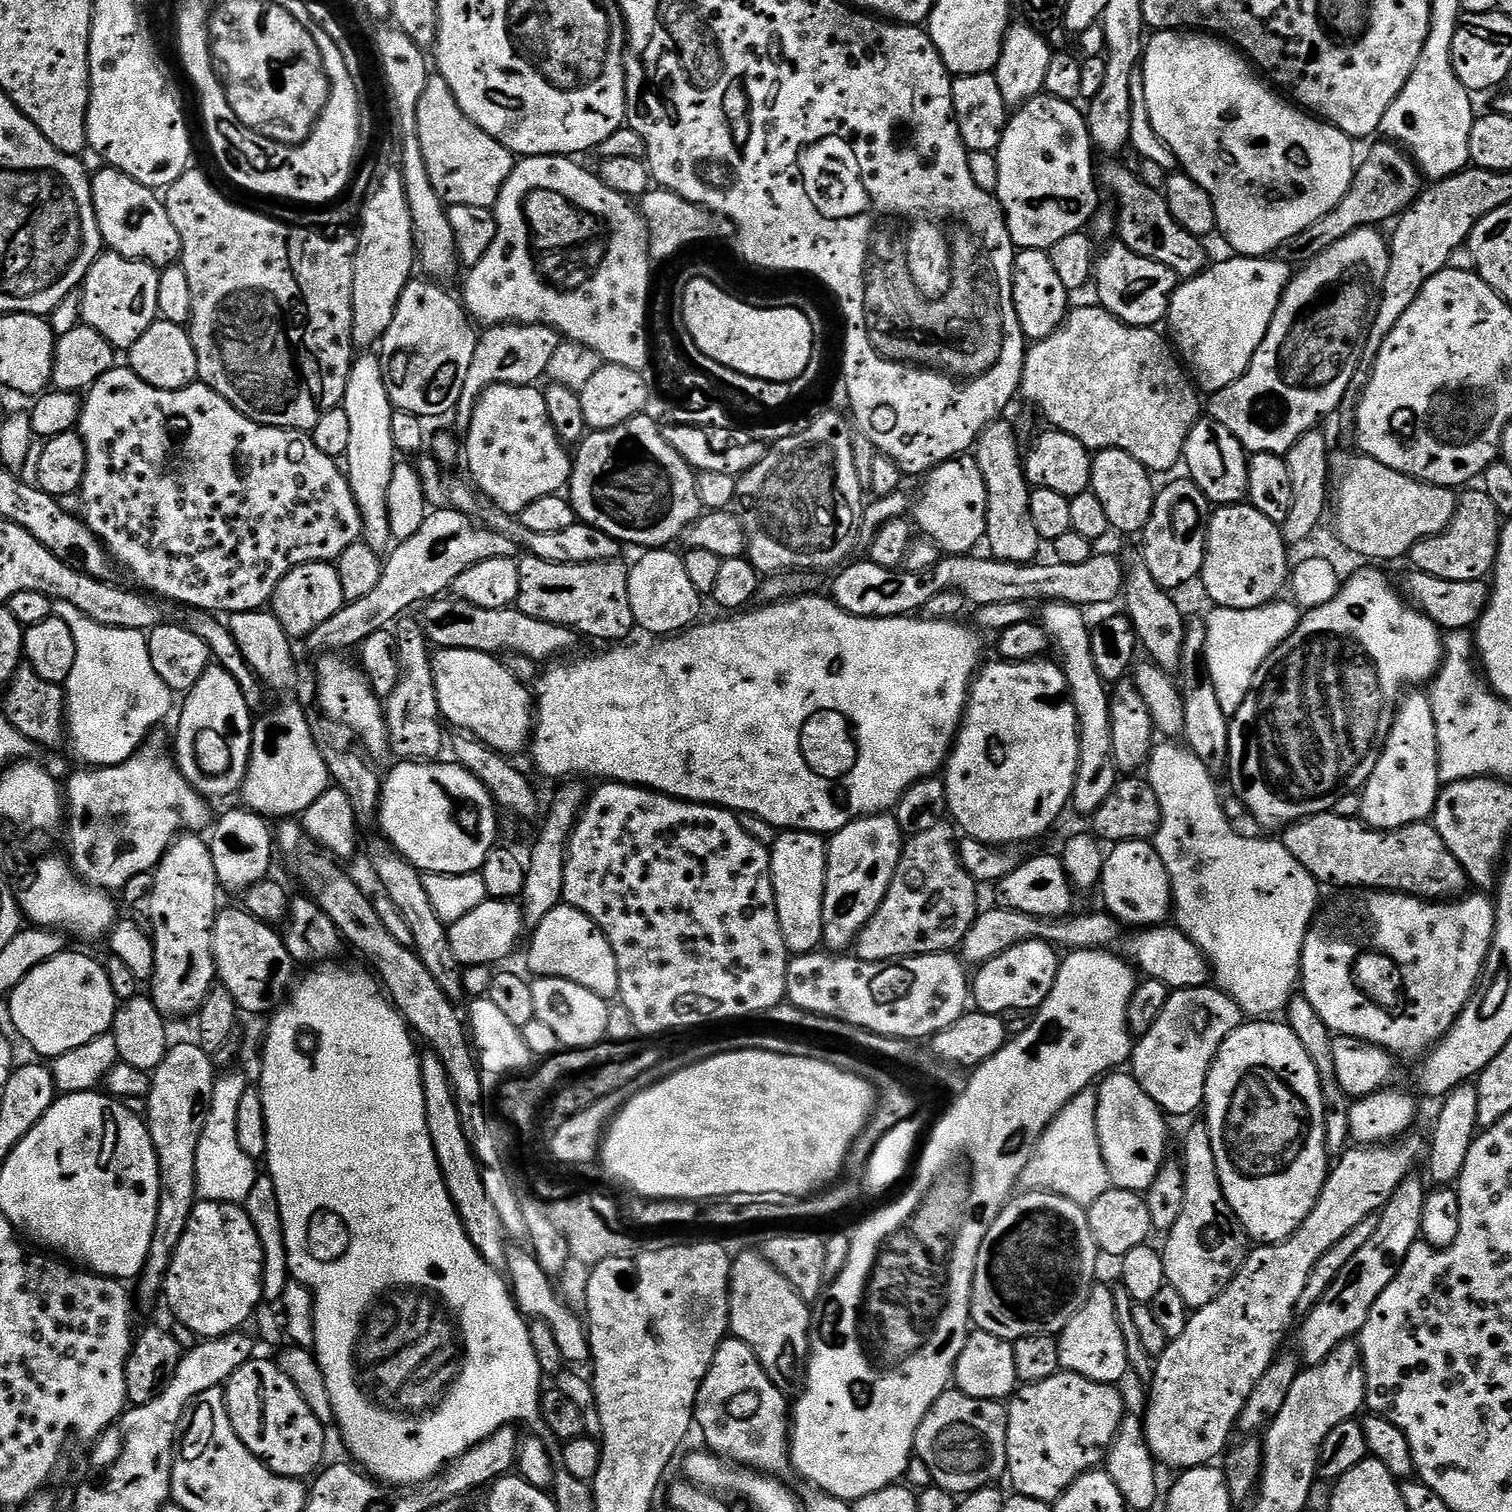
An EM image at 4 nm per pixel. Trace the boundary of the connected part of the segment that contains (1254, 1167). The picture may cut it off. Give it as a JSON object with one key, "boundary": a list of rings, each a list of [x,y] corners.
{"boundary":[[[1260,1018],[1235,1028],[1212,1059],[1204,1087],[1203,1107],[1206,1112],[1208,1108],[1206,1123],[1226,1202],[1230,1202],[1245,1232],[1257,1245],[1286,1240],[1294,1234],[1294,1230],[1298,1230],[1298,1226],[1302,1226],[1310,1210],[1314,1210],[1330,1171],[1324,1129],[1324,1099],[1318,1070],[1314,1070],[1310,1054],[1302,1050],[1302,1042],[1298,1042],[1287,1023],[1272,1023],[1276,1022]]]}

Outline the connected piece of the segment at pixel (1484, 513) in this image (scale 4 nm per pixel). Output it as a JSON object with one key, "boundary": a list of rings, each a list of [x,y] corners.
{"boundary":[[[1472,490],[1459,493],[1454,516],[1444,529],[1412,547],[1410,561],[1415,571],[1450,582],[1474,582],[1484,580],[1495,569],[1502,527],[1500,511],[1483,490],[1468,491]]]}

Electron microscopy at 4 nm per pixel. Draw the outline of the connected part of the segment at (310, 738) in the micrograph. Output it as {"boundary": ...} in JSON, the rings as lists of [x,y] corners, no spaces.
{"boundary":[[[284,704],[281,708],[276,708],[271,712],[271,710],[265,711],[263,715],[259,717],[253,723],[252,726],[252,753],[250,754],[250,762],[248,763],[248,773],[244,779],[244,787],[242,789],[242,800],[243,807],[250,809],[252,812],[257,812],[259,816],[265,818],[296,818],[299,817],[304,811],[312,805],[314,802],[318,802],[320,795],[330,786],[330,777],[328,775],[328,767],[326,762],[322,758],[320,753],[320,748],[316,744],[316,738],[314,735],[314,724],[313,721],[308,721],[308,716],[299,708],[296,704]]]}

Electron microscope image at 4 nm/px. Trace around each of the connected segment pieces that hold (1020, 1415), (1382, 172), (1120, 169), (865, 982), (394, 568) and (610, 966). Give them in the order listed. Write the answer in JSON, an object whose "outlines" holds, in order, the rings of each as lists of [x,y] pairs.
{"outlines":[[[[1055,1372],[1046,1382],[1025,1384],[1011,1397],[1008,1409],[1007,1479],[1012,1479],[1011,1491],[1018,1496],[1055,1502],[1079,1476],[1099,1469],[1105,1463],[1108,1447],[1114,1442],[1124,1421],[1124,1396],[1114,1384],[1090,1382],[1082,1374]]],[[[1392,142],[1383,143],[1374,145],[1369,150],[1368,157],[1359,161],[1350,190],[1342,198],[1342,202],[1338,202],[1334,210],[1330,210],[1330,214],[1314,222],[1314,226],[1306,226],[1302,234],[1294,234],[1294,238],[1286,238],[1286,242],[1280,244],[1279,259],[1293,266],[1303,266],[1346,234],[1365,226],[1383,225],[1383,220],[1391,221],[1399,217],[1400,213],[1412,205],[1422,191],[1421,173],[1413,157],[1403,147]]],[[[1104,164],[1101,168],[1099,165],[1098,180],[1103,191],[1108,191],[1116,199],[1115,235],[1119,243],[1134,250],[1134,254],[1142,254],[1142,258],[1150,258],[1150,262],[1162,262],[1162,266],[1174,270],[1177,278],[1194,277],[1209,267],[1205,241],[1178,226],[1174,214],[1170,214],[1170,206],[1163,192],[1150,190],[1150,186],[1146,186],[1137,173],[1133,169],[1131,172],[1124,164]]],[[[824,950],[792,956],[786,978],[787,1003],[816,1016],[825,1016],[846,1022],[855,1028],[865,1028],[874,1034],[917,1042],[927,1041],[942,1030],[954,1026],[970,1008],[970,972],[965,961],[955,951],[935,952],[925,956],[900,956],[897,960],[866,962],[852,954],[829,954]]],[[[453,508],[429,511],[418,534],[414,534],[414,538],[399,541],[387,553],[382,578],[378,586],[374,586],[374,591],[366,594],[366,598],[345,603],[338,614],[334,614],[334,618],[326,618],[322,626],[307,636],[306,644],[315,654],[325,650],[344,650],[340,648],[359,649],[364,640],[370,638],[370,634],[385,631],[412,610],[416,603],[419,605],[443,597],[451,589],[458,574],[464,574],[470,570],[470,566],[478,566],[478,562],[490,562],[490,558],[511,560],[517,555],[515,552],[518,552],[515,541],[506,538],[506,534],[498,534],[498,530],[477,522],[471,516],[455,512]]],[[[566,903],[560,907],[550,910],[546,918],[542,918],[540,924],[531,929],[532,941],[528,944],[528,968],[533,977],[539,978],[566,978],[570,982],[578,982],[578,986],[586,986],[598,998],[609,1002],[615,1001],[620,994],[620,983],[618,982],[618,958],[614,958],[614,950],[610,942],[602,934],[602,930],[582,910],[572,908]]]]}

